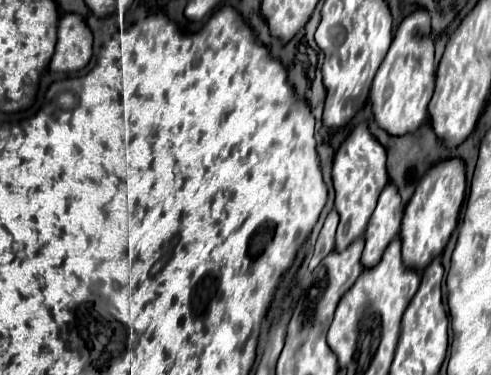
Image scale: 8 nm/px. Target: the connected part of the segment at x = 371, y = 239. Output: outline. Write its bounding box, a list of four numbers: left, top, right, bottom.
[361,184,403,268]

